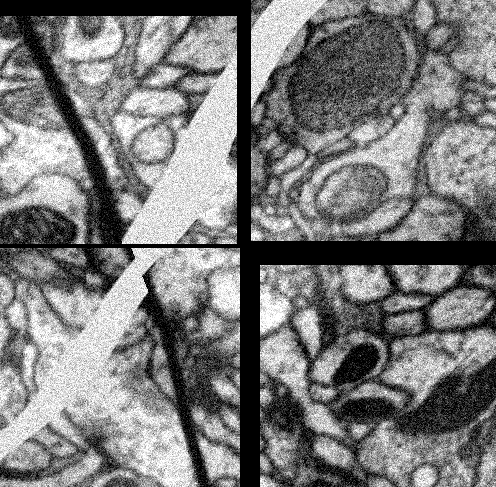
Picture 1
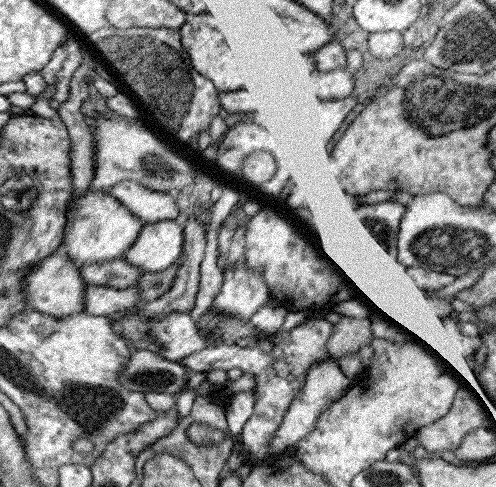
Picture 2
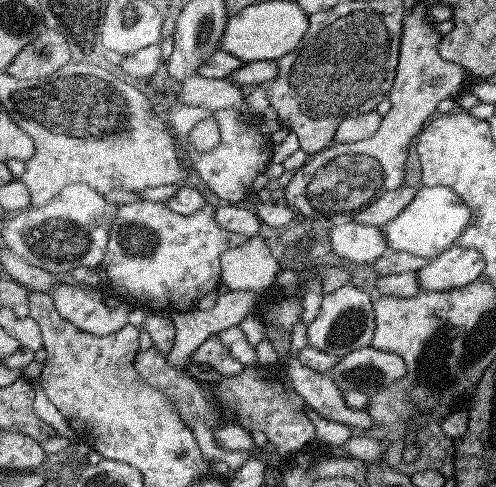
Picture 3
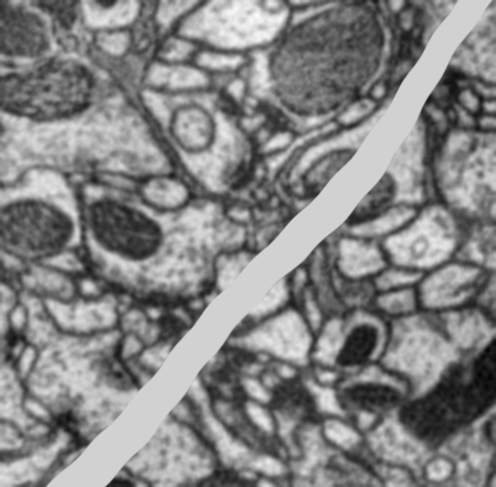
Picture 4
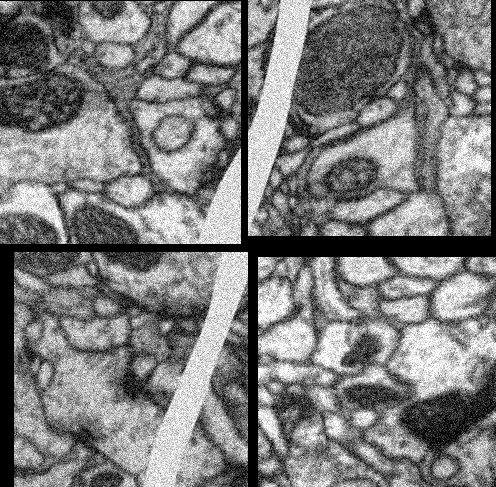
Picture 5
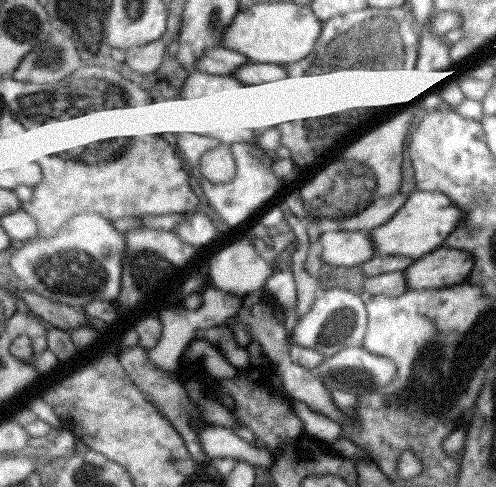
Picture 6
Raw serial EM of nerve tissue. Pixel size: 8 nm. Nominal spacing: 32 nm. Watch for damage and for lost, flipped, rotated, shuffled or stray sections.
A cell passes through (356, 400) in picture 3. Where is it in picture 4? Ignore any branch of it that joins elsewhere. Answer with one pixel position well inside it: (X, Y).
(365, 418)

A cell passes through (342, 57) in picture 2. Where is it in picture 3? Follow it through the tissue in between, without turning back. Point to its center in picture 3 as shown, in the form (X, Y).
(220, 65)

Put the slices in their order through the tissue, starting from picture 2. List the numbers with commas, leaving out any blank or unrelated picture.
2, 5, 4, 1, 6, 3

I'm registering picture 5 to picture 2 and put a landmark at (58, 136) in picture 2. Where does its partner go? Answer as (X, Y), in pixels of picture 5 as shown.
(452, 141)

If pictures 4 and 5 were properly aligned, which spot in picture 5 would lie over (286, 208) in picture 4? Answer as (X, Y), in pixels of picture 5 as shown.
(302, 211)

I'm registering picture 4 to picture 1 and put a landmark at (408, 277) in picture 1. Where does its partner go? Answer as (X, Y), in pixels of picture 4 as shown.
(405, 253)

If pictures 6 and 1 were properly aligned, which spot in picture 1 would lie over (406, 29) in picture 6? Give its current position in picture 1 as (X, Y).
(406, 35)

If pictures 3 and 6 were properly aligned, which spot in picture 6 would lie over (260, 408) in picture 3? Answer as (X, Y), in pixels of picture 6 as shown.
(251, 407)

